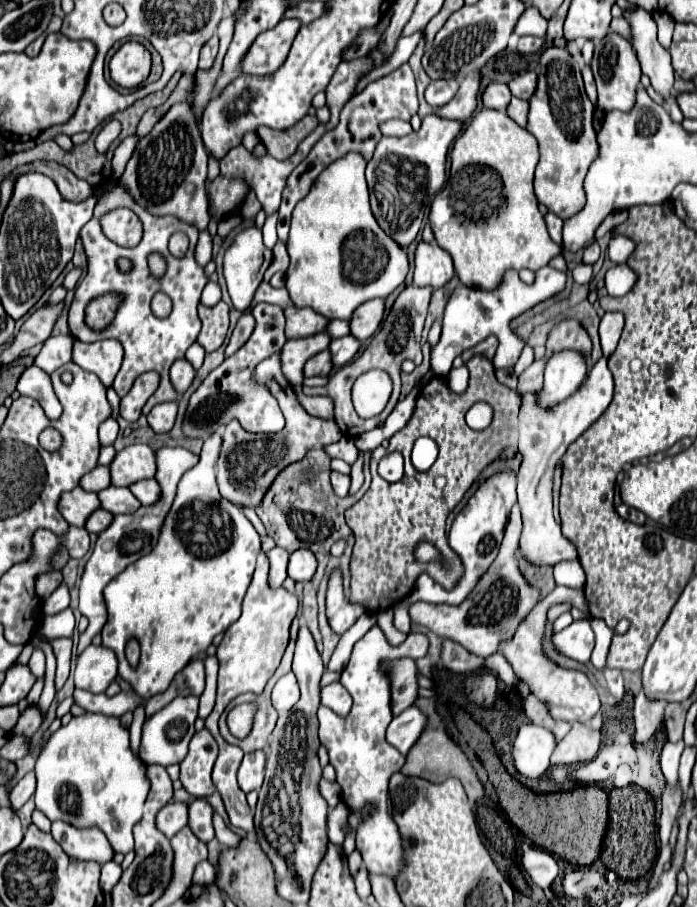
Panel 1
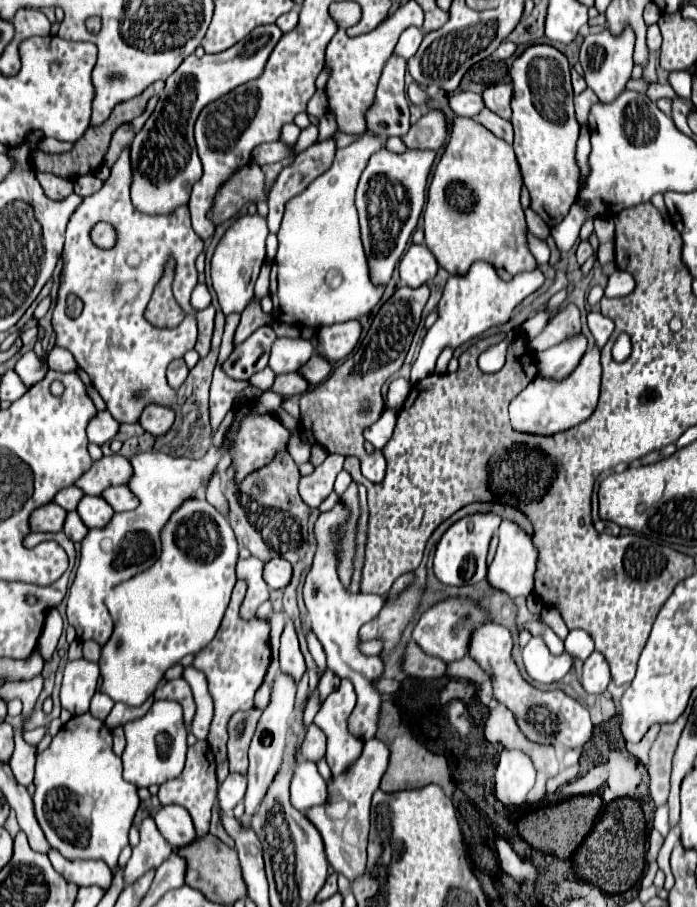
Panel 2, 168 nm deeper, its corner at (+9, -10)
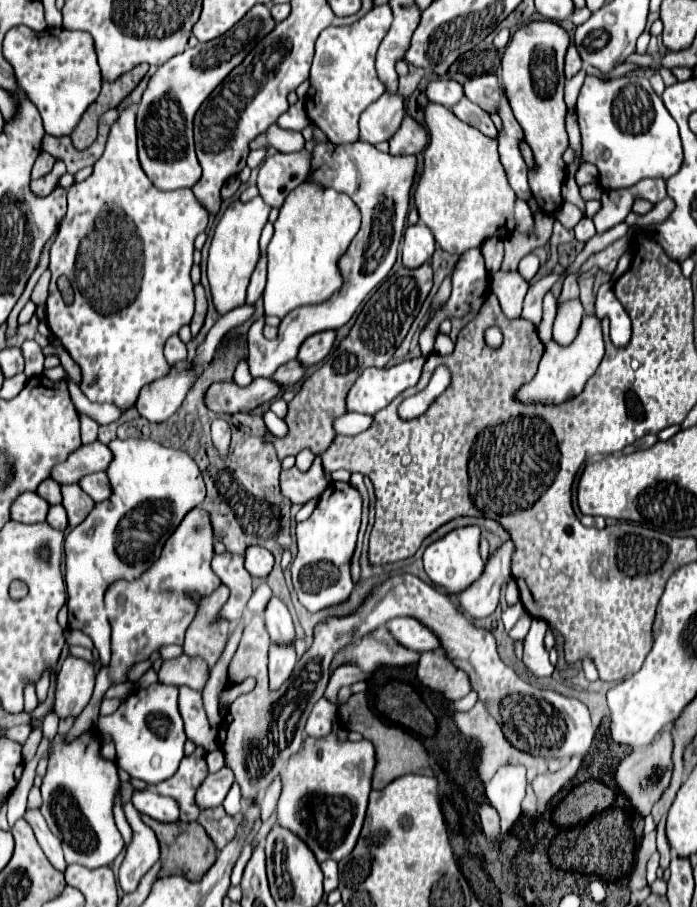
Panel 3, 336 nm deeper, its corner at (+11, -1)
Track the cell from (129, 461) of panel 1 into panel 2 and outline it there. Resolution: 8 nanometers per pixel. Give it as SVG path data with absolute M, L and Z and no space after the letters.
M114 453L110 457L94 461L92 467L74 485L86 495L100 495L106 487L126 485L126 479L130 479L130 471L130 461Z

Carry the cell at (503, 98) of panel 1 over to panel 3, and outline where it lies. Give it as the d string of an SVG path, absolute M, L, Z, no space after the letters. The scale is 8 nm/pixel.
M438 78L438 80L428 84L426 94L428 94L430 102L436 102L436 104L442 104L442 106L450 108L456 102L460 102L460 98L464 98L464 88L456 80Z

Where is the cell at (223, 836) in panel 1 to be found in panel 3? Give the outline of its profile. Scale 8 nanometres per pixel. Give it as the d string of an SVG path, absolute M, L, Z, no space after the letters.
M196 746L196 750L190 756L182 758L180 768L172 778L156 784L156 792L178 800L182 822L194 822L202 812L196 806L196 790L200 788L200 782L204 782L206 776L208 776L206 750Z

